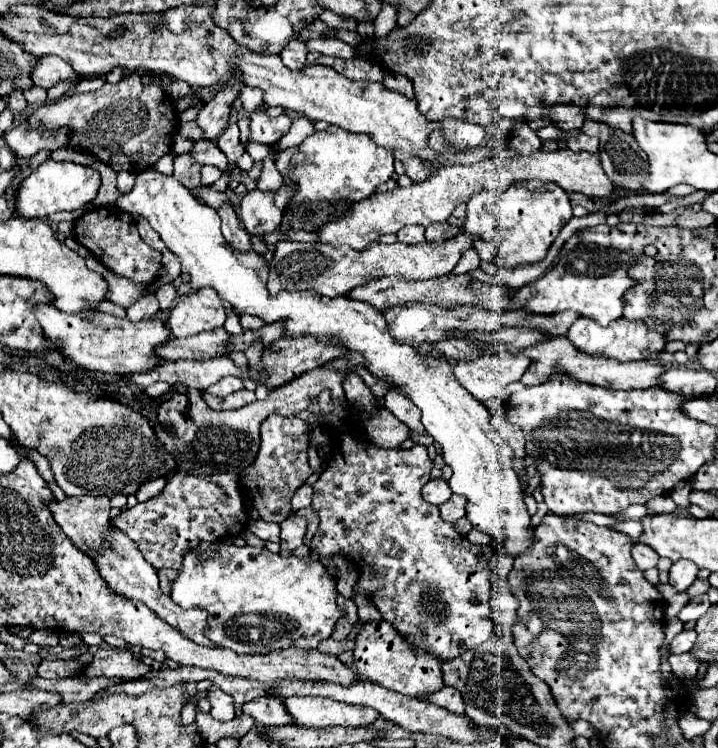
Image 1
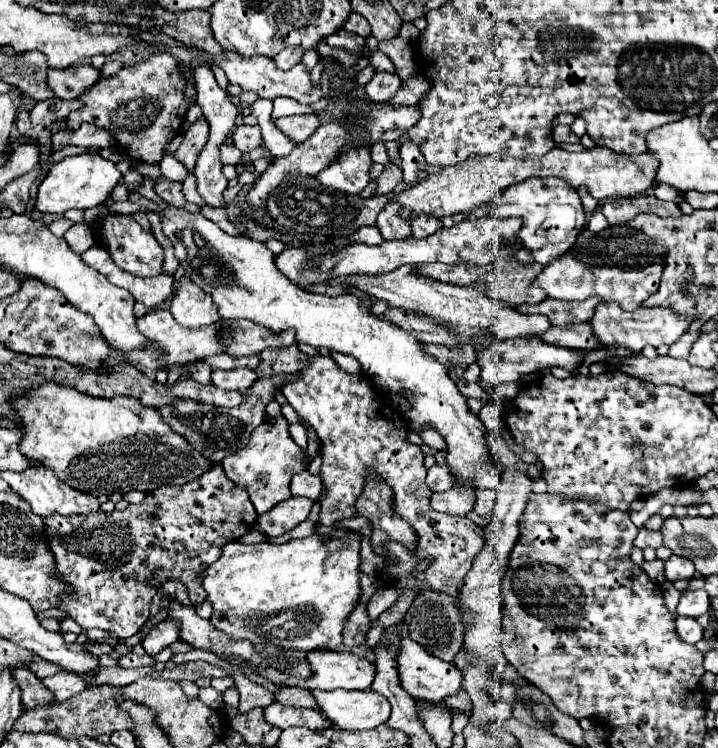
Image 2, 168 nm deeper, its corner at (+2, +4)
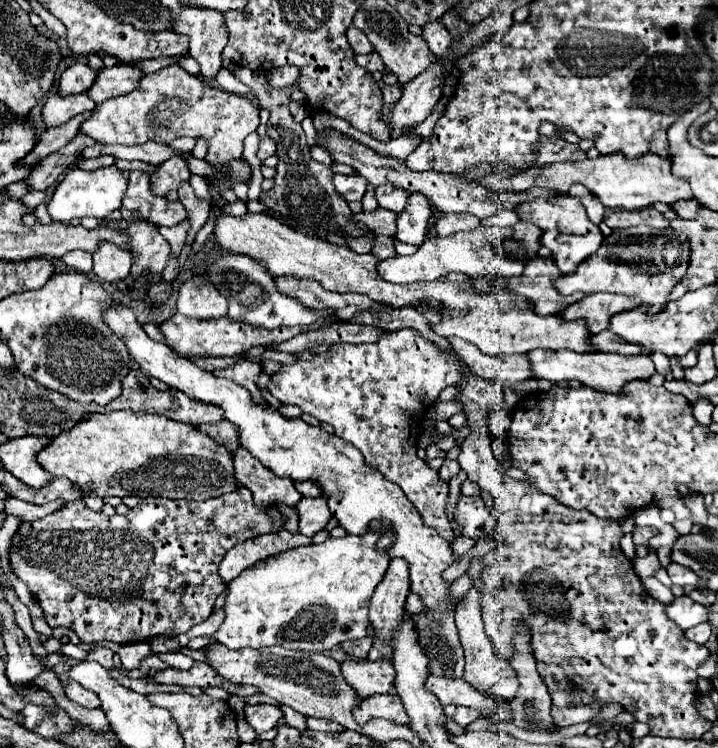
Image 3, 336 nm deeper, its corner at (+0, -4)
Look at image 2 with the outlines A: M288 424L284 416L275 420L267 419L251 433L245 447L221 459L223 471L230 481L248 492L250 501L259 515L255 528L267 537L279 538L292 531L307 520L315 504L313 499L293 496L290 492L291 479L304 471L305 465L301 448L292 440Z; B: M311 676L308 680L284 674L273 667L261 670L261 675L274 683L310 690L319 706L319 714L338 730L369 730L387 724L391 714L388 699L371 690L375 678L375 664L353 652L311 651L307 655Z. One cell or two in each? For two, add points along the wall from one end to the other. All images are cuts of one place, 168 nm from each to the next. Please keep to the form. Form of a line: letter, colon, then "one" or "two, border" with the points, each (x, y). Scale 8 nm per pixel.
A: two, border (293, 496), (278, 502), (259, 516)
B: two, border (370, 689), (321, 690), (316, 688), (310, 691)

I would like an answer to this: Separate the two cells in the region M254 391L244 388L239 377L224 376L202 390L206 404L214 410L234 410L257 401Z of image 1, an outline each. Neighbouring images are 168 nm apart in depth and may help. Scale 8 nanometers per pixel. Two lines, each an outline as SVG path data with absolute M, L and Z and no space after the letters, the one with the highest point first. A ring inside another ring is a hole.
M224 376L223 379L219 379L217 383L207 387L206 389L202 390L202 392L207 395L222 398L227 397L227 395L231 395L231 393L239 391L240 388L244 388L244 385L239 377Z
M240 388L239 391L227 395L227 397L216 397L202 392L202 397L206 404L214 410L234 410L252 404L257 401L254 391L246 388Z

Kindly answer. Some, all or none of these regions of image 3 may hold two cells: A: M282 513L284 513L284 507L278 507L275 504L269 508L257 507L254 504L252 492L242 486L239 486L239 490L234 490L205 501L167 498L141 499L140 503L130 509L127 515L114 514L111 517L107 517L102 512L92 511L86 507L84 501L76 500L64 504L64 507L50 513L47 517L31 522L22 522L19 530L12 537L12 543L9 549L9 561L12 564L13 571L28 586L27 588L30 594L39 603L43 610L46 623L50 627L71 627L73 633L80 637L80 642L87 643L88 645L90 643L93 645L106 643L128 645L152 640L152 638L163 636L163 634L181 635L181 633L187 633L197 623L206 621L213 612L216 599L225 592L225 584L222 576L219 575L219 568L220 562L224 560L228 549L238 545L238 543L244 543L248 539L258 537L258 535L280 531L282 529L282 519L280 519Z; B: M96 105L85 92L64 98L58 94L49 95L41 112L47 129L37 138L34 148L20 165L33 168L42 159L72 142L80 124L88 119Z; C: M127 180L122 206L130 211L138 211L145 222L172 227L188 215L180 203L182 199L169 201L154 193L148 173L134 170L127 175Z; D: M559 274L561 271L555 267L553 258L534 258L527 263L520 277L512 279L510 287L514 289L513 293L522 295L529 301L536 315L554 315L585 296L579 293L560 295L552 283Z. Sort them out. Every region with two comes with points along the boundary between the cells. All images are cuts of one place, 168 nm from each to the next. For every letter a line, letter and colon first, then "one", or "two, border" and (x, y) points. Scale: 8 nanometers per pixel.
A: one
B: two, border (89, 111), (84, 110), (62, 124), (47, 128)
C: one
D: one

